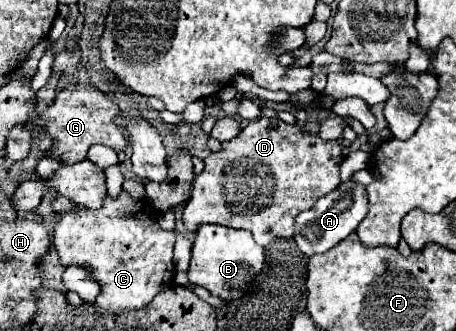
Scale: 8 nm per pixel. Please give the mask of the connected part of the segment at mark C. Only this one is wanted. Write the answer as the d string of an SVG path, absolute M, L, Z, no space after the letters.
M126 191L114 201L110 195L106 195L104 205L96 211L78 207L80 211L72 213L60 213L54 217L56 221L56 235L54 235L54 247L60 255L60 261L64 267L68 265L84 265L86 269L92 271L92 275L102 283L102 295L98 295L96 305L106 309L106 311L132 311L132 309L142 309L146 307L160 291L172 287L172 277L176 273L174 263L172 263L172 253L174 253L174 243L176 243L176 233L174 231L164 231L160 229L156 221L156 211L150 207L150 203L132 199Z

